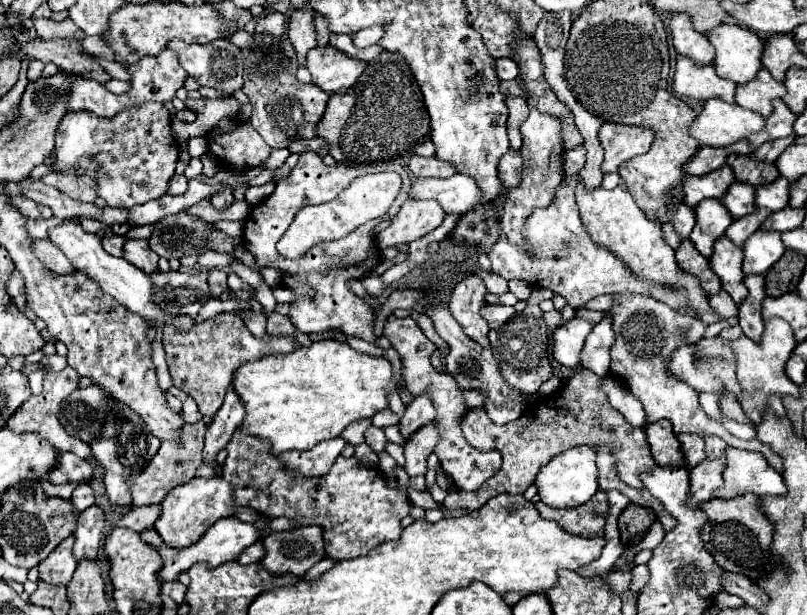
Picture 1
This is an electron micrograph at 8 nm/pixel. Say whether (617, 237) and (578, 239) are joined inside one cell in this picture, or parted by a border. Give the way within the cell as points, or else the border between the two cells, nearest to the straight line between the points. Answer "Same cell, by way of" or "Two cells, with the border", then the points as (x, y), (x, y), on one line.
Two cells, with the border (575, 200), (582, 224), (586, 232), (592, 237), (592, 240), (620, 256), (623, 263), (627, 263), (628, 268), (634, 273)

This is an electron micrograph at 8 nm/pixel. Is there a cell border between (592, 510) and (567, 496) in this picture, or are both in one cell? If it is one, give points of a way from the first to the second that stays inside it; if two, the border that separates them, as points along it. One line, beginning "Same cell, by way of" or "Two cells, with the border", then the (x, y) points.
Two cells, with the border (538, 498), (544, 504), (557, 509), (577, 508), (582, 504), (586, 504), (600, 489)

